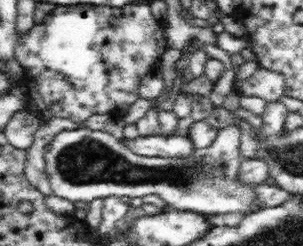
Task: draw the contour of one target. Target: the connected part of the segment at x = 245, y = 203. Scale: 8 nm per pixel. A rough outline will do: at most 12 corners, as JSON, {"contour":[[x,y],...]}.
{"contour":[[238,127],[180,156],[108,132],[57,134],[54,195],[88,204],[155,193],[218,217],[266,207],[241,175]]}

